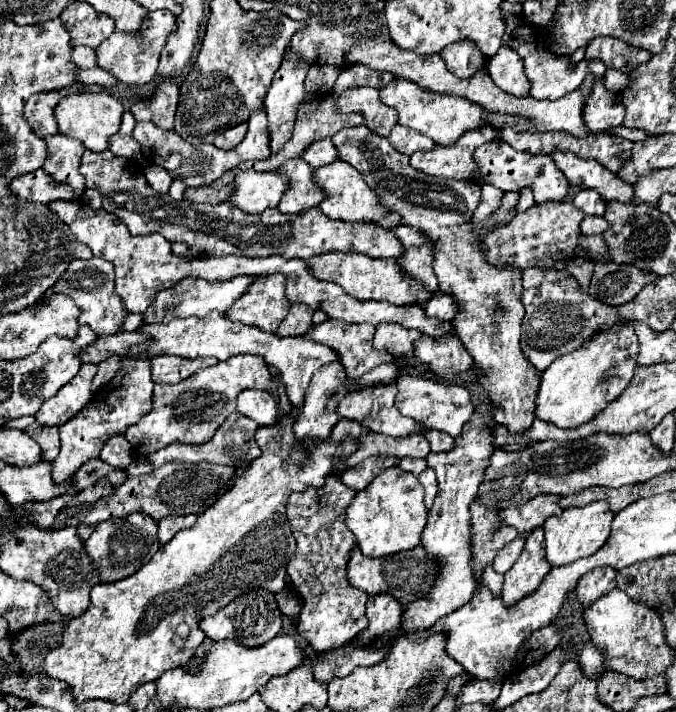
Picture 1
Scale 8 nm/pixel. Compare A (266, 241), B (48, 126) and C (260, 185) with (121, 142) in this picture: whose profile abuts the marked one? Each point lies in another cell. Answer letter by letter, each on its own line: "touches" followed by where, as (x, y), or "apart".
A: touches (122, 156)
B: apart
C: apart

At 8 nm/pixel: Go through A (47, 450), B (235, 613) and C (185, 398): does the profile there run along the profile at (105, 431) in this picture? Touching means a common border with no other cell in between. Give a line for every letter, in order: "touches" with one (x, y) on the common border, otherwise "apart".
A: touches (59, 443)
B: apart
C: touches (145, 412)

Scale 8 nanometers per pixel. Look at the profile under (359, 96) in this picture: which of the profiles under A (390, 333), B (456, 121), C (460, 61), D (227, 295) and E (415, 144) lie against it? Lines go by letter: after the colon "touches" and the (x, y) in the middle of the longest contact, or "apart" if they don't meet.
A: apart
B: touches (388, 105)
C: apart
D: apart
E: touches (390, 129)

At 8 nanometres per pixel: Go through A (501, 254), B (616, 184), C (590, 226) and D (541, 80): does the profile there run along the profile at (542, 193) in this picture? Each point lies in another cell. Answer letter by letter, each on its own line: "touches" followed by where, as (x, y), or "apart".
A: touches (551, 199)
B: touches (560, 169)
C: apart
D: apart

